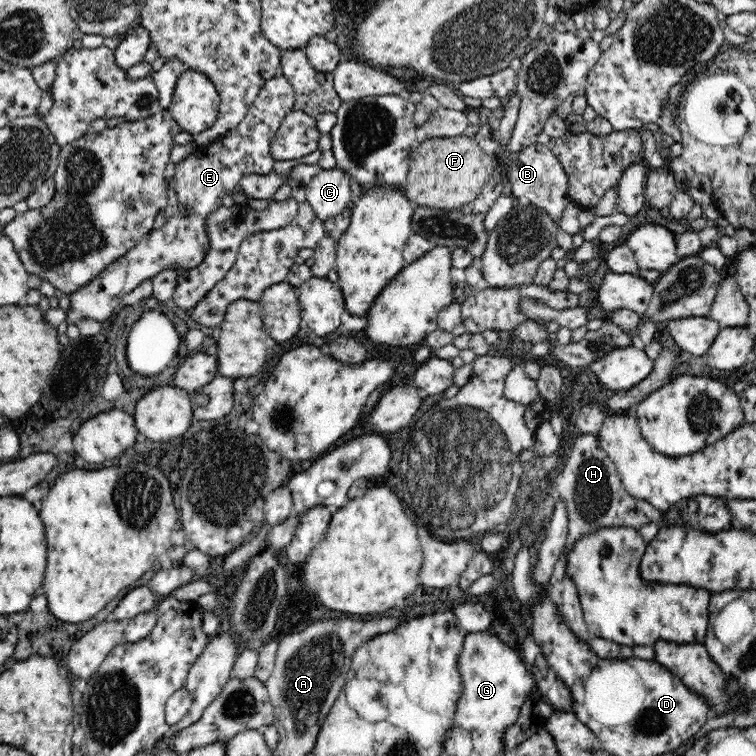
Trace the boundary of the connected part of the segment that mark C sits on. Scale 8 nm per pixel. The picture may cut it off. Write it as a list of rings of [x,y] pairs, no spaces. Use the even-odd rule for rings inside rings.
[[[338,168],[322,169],[307,184],[305,197],[320,220],[338,216],[352,204],[350,176]]]

